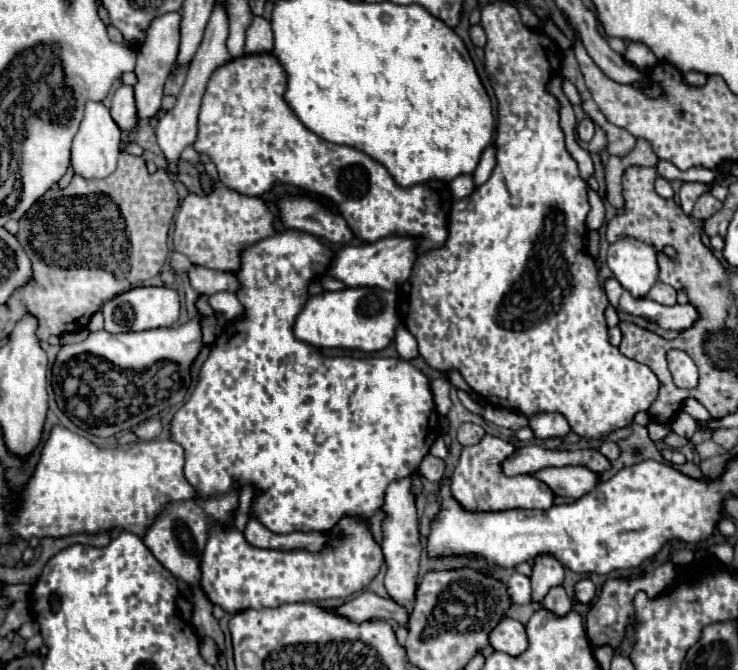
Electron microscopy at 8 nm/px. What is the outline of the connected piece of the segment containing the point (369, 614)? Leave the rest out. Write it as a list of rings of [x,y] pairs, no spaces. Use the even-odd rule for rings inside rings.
[[[362,592],[354,600],[346,602],[338,608],[338,612],[354,622],[366,622],[366,620],[396,620],[400,626],[408,624],[408,610],[400,604],[396,604],[392,598],[382,598],[374,592]]]

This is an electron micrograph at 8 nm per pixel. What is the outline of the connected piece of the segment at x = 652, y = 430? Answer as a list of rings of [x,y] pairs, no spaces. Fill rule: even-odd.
[[[650,420],[647,426],[649,437],[652,441],[657,442],[672,432],[670,424],[660,424]]]

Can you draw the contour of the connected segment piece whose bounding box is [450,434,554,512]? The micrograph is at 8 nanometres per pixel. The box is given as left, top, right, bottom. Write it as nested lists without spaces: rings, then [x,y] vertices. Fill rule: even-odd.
[[[486,434],[478,444],[474,446],[464,446],[460,454],[460,462],[454,470],[452,476],[452,496],[472,512],[490,512],[490,510],[512,510],[512,508],[538,508],[538,510],[548,510],[554,504],[554,492],[538,478],[530,474],[520,474],[520,476],[506,476],[502,472],[502,462],[504,454],[514,454],[516,446],[504,438],[490,436]],[[464,454],[484,454],[484,456],[470,456],[464,460]]]

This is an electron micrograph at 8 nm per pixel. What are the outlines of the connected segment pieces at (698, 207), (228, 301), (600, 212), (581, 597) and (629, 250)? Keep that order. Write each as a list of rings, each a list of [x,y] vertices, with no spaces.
[[[702,194],[698,198],[698,202],[694,204],[694,212],[692,216],[698,220],[708,220],[712,214],[716,214],[722,208],[722,202],[716,200],[712,194]]]
[[[218,292],[208,298],[208,304],[212,306],[212,310],[222,312],[228,320],[244,318],[244,306],[238,302],[236,294],[232,294],[232,292]]]
[[[588,188],[588,202],[590,202],[590,212],[586,224],[590,230],[598,230],[604,224],[604,204],[602,198],[592,188]]]
[[[582,578],[578,584],[576,584],[576,600],[582,602],[582,604],[590,604],[596,596],[596,588],[592,584],[590,578]]]
[[[620,238],[610,244],[606,264],[614,278],[634,296],[646,296],[658,280],[656,250],[634,238]]]

